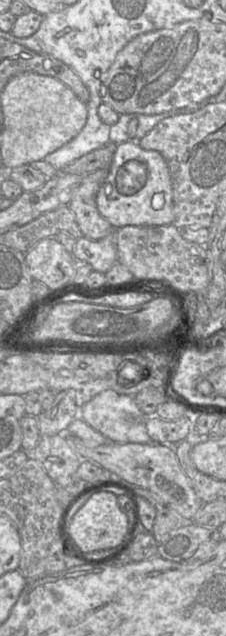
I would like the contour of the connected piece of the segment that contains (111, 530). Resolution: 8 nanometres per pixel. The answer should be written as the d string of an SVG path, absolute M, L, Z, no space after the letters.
M112 492L93 494L70 520L69 531L81 550L91 552L117 545L124 537L128 517Z

